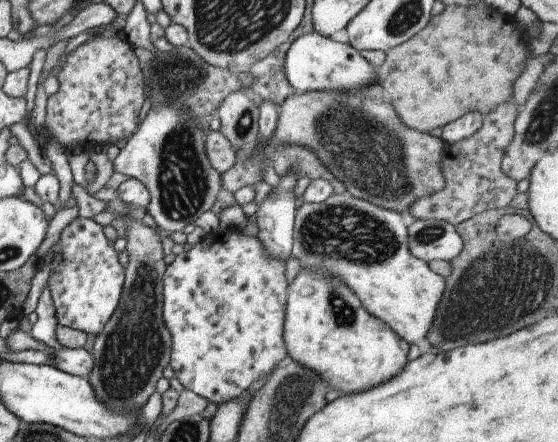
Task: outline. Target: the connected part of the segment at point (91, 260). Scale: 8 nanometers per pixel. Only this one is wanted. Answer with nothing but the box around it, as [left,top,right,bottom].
[49,216,125,335]

